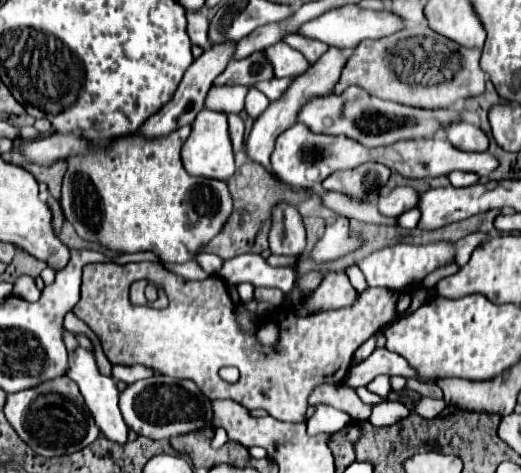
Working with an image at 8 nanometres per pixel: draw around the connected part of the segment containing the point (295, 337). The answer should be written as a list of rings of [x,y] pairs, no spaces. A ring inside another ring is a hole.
[[[138,262],[138,264],[86,264],[82,274],[82,298],[74,308],[74,314],[84,320],[90,330],[100,338],[102,350],[110,364],[134,366],[142,364],[158,374],[174,376],[174,378],[190,378],[198,384],[198,388],[210,400],[236,400],[248,410],[264,408],[270,416],[284,422],[304,422],[308,410],[310,392],[314,392],[320,384],[340,384],[344,382],[354,352],[374,334],[378,328],[386,326],[396,316],[396,300],[398,294],[388,288],[366,288],[358,294],[356,302],[346,308],[316,312],[300,318],[294,306],[278,306],[268,314],[268,320],[274,322],[280,330],[276,344],[264,346],[256,332],[244,332],[238,326],[236,306],[228,294],[226,284],[218,276],[210,276],[206,280],[184,280],[182,276],[166,270],[160,262]],[[136,280],[150,280],[164,286],[168,296],[168,306],[162,310],[150,306],[134,306],[128,298],[128,288]],[[222,366],[236,366],[240,370],[240,380],[236,384],[224,382],[218,376]]]

